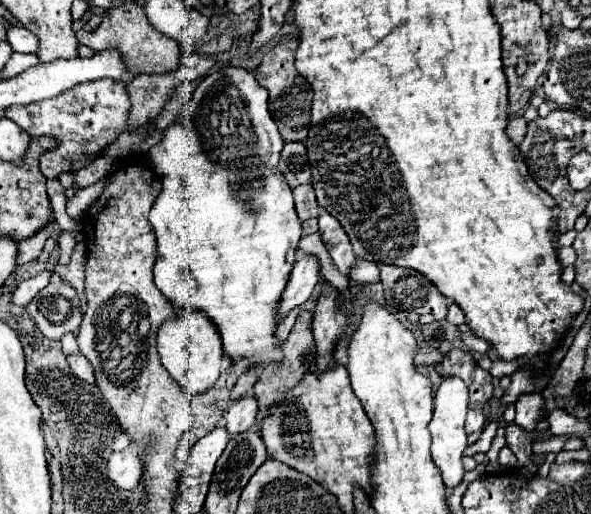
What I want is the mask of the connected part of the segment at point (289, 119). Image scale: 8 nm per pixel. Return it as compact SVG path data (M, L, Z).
M295 35L283 37L273 49L269 49L263 55L261 65L255 71L257 83L269 91L269 113L275 119L279 133L285 141L305 141L311 125L313 91L311 91L311 85L297 73L293 65L297 47L299 47L299 39Z

